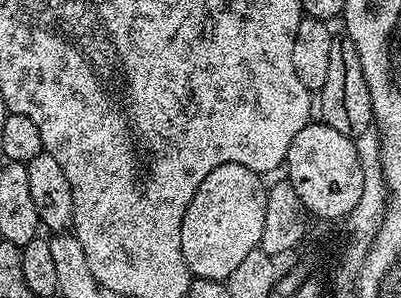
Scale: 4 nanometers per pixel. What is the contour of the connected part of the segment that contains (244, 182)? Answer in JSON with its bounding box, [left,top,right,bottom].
[181,163,267,281]

